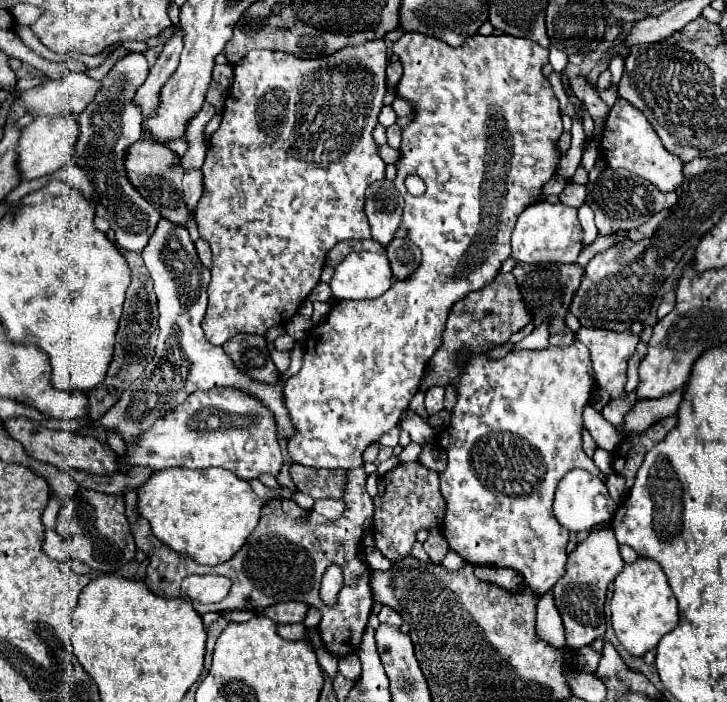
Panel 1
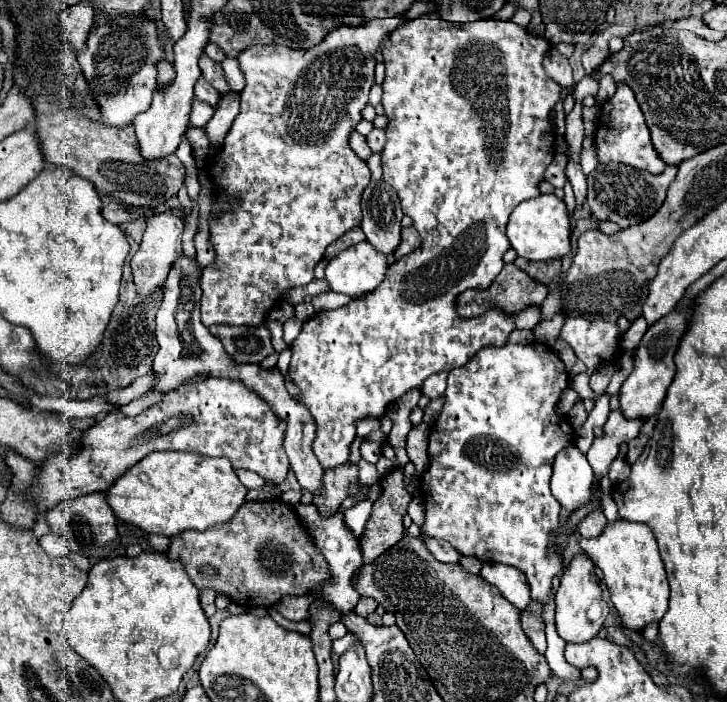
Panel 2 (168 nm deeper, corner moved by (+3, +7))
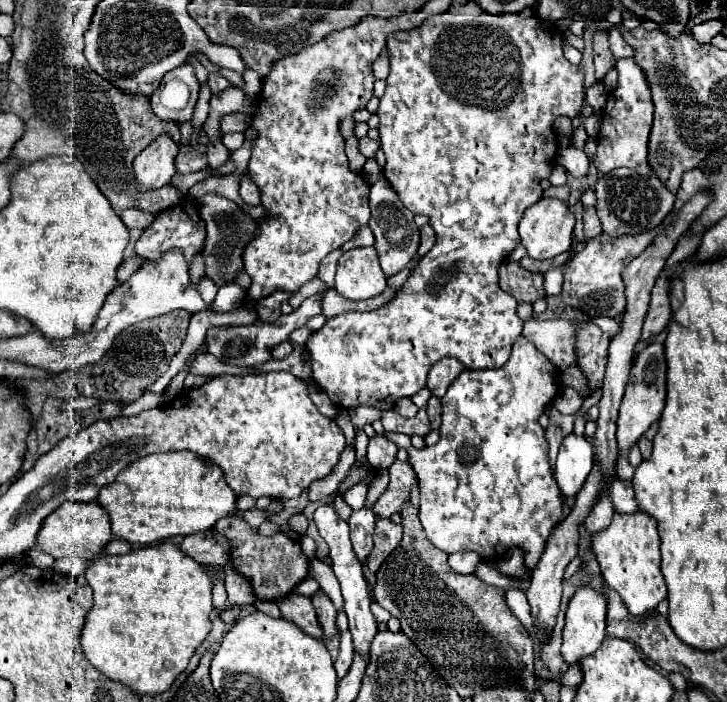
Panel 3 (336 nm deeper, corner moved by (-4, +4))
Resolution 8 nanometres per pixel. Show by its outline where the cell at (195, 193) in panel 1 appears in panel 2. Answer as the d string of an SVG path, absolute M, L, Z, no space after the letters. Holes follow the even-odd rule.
M172 208L168 212L164 212L162 216L152 216L146 220L148 228L144 232L144 238L140 242L140 250L134 254L130 266L132 266L132 274L134 274L134 282L138 286L140 294L150 294L152 290L160 288L166 280L166 274L172 266L172 262L178 258L180 248L182 248L182 232L184 232L184 222L180 216L176 216L180 212L180 208Z

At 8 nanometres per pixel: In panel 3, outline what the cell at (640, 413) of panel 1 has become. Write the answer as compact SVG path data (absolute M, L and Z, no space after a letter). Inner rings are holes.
M593 465L593 471L589 473L589 477L585 479L581 491L577 493L577 501L575 501L575 507L571 511L571 515L549 535L547 539L547 545L545 545L545 551L541 555L541 561L537 563L535 571L533 571L533 577L531 577L531 587L527 589L527 601L531 605L531 615L533 615L533 623L537 627L537 633L543 633L547 641L551 641L551 633L553 633L553 627L555 627L555 619L557 619L557 613L559 613L559 601L561 601L561 577L563 577L563 571L567 567L567 563L577 555L577 539L579 539L579 533L577 533L577 527L583 523L585 515L589 515L597 495L601 493L601 471L597 465Z

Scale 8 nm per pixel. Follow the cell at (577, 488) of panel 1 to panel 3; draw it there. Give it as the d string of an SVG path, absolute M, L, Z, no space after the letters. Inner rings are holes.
M567 435L559 447L555 481L567 497L575 497L593 467L593 445L585 437Z

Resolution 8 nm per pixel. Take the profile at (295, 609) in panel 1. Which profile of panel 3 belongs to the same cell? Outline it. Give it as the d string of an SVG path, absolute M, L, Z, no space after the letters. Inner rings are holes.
M289 593L285 599L277 601L277 605L281 609L283 619L293 621L307 635L311 635L315 639L323 639L323 631L321 631L321 625L317 621L317 613L315 613L315 607L311 605L309 597Z

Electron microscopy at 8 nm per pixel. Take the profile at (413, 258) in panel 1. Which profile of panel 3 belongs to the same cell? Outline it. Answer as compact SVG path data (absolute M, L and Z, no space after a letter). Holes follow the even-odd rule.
M423 225L421 227L421 247L417 251L417 255L427 255L427 251L431 251L431 247L435 245L435 231L431 225Z

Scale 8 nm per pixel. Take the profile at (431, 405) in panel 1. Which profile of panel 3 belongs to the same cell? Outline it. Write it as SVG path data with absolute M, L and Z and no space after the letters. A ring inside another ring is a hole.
M445 357L445 359L439 359L429 375L427 375L427 389L435 395L435 397L443 397L447 387L457 379L457 375L463 371L465 367L461 367L461 363L457 363L457 359L453 357Z

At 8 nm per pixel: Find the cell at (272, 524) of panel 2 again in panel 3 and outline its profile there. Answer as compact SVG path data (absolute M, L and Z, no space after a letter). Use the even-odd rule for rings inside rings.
M233 515L221 517L215 523L215 529L231 541L231 563L241 575L245 575L251 581L253 593L255 593L257 599L281 601L309 573L309 559L301 553L299 543L293 541L285 533L275 533L271 537L261 537L243 519L233 517Z

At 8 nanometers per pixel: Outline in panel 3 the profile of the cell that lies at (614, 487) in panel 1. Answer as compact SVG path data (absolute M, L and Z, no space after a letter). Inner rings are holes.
M661 343L647 345L635 359L629 381L625 385L625 395L619 407L619 419L617 419L617 445L619 445L619 457L617 457L617 477L619 479L633 479L635 469L629 465L627 455L631 447L639 441L639 437L649 429L651 423L655 423L661 417L661 411L665 407L665 381L667 381L667 363L663 355Z

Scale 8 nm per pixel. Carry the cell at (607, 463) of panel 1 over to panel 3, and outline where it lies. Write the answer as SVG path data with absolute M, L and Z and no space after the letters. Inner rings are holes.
M615 479L611 485L611 499L613 499L617 513L635 513L637 511L637 501L635 501L635 491L633 491L631 481Z

